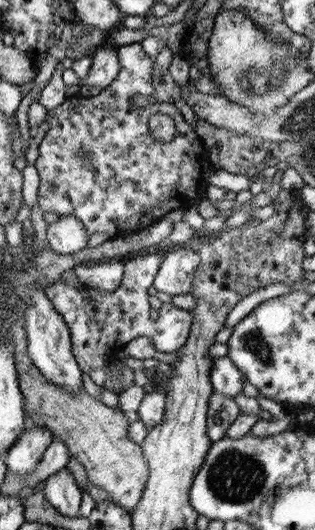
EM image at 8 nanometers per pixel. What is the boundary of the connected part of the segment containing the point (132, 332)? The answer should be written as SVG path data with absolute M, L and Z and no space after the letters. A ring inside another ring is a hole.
M145 254L132 257L123 262L123 276L120 285L113 291L107 292L98 288L81 285L76 289L54 282L43 289L44 295L54 305L54 311L62 315L62 321L70 333L70 348L72 356L76 359L79 369L87 373L96 366L102 366L110 354L123 354L129 340L137 336L150 338L156 330L148 315L148 287L153 284L155 275L159 270L162 254Z

